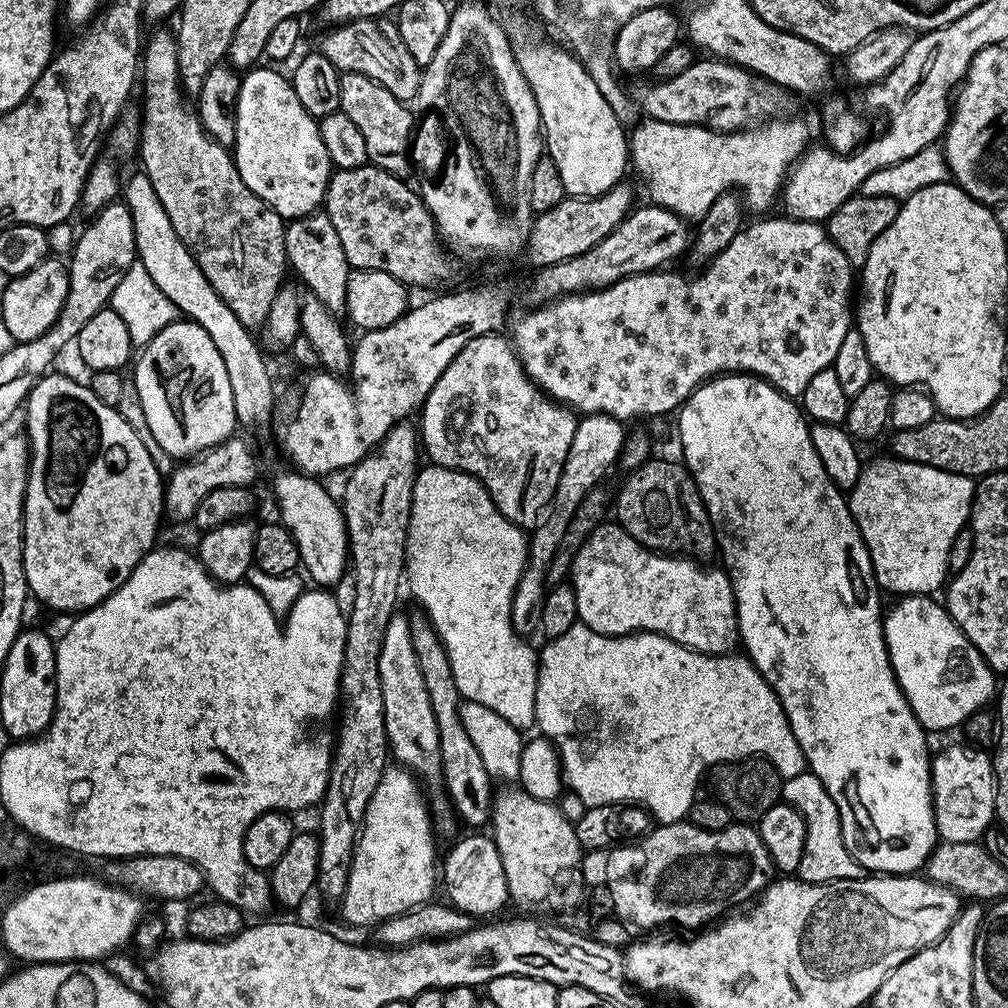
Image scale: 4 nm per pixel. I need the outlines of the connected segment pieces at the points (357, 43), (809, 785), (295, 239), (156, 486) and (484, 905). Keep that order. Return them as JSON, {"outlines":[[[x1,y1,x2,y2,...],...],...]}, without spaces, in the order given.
{"outlines":[[[391,19,349,20,328,31,332,32,325,34,324,41,318,44,318,48,337,70,341,73,362,74,390,90,390,94,394,94,394,98,401,102,415,101,422,66,414,62,410,50,406,50,406,42,402,42,400,32]],[[806,770,794,778,784,780,782,800,783,803,797,808,806,822,806,846,800,863,799,879,811,884,828,884,831,880,864,879,866,869,853,858,850,850,846,850,838,806,834,806,834,798,830,798,826,786,822,786,822,782,813,772]],[[317,210,310,216,291,221,284,230,284,250,288,254,288,264,296,267,297,274,308,283,307,291,317,296,333,314,343,313,350,265,328,215]],[[41,376,28,392,26,412,28,408,28,432,26,439,28,447,32,450,32,460,28,464,28,489,24,503,24,573,28,583,28,591,36,596,48,608,56,612,72,612,79,614,87,612,96,604,101,604,110,594,114,594,132,577,132,572,142,562,147,552,152,551,157,543,156,531,160,528,160,520,164,516,164,490,165,481,160,471,154,466,154,458,150,458,150,450,142,446,142,438,134,434,130,422,121,414,119,408,111,408,98,398,94,398,91,387,87,383,79,384,68,376]],[[476,832,468,834,456,843,442,860,442,884,446,886,447,899,453,907,468,915,486,918,488,914,498,911,506,902,509,903,509,887,506,886,505,871,502,867,502,858,498,854,496,841,489,835]]]}

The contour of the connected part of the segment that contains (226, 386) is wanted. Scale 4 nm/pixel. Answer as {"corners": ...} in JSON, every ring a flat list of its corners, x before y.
{"corners":[[177,322,166,326,149,344,143,345,144,352,135,361,136,389,134,395,146,414,146,426,154,434,154,442,166,450,173,458,192,458,203,454,210,448,216,448,233,435,238,428,234,408,234,397,230,390,229,375,222,355,214,346,210,336,202,326,193,322]]}

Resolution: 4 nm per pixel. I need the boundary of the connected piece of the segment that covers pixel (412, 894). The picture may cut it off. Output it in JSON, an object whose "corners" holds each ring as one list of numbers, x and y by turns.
{"corners":[[389,767,369,800,363,827,356,842,356,851,353,854,352,869,349,870,349,882,342,899,344,916,352,924,376,926,394,916,401,916,402,913,410,912,421,904,429,903,433,899,432,891,435,890,436,884,438,888,437,837,434,835,434,820,430,815,426,796,424,800,416,783,418,783,417,777,403,767]]}

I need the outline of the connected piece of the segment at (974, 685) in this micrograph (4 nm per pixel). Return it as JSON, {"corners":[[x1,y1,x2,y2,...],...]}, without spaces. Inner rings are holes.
{"corners":[[931,595,906,596,897,599,892,609,884,616,884,641,896,680,904,697,910,702,918,722,929,733,940,732,943,728,959,729,980,708,989,703,988,699,998,692,998,676,978,654,978,650,962,634,962,630,950,618,947,607]]}

